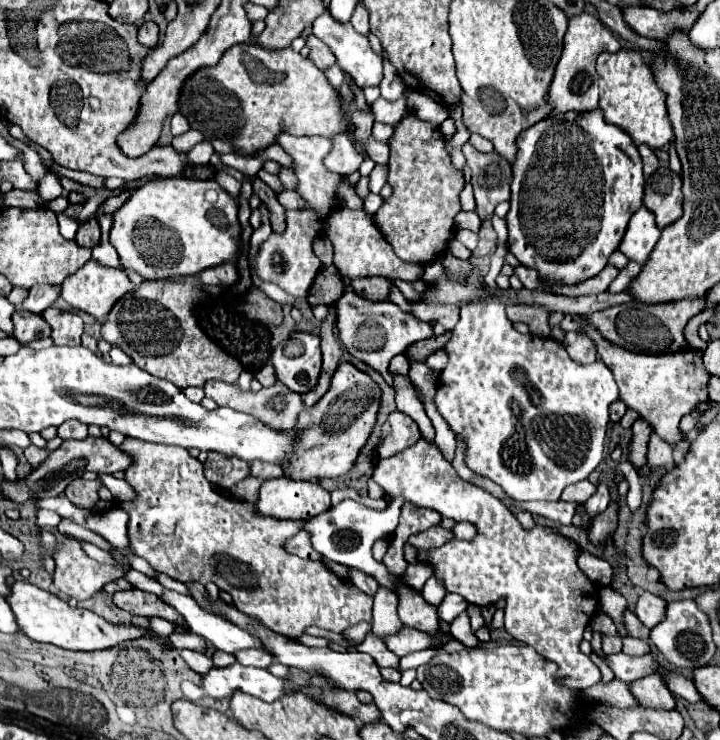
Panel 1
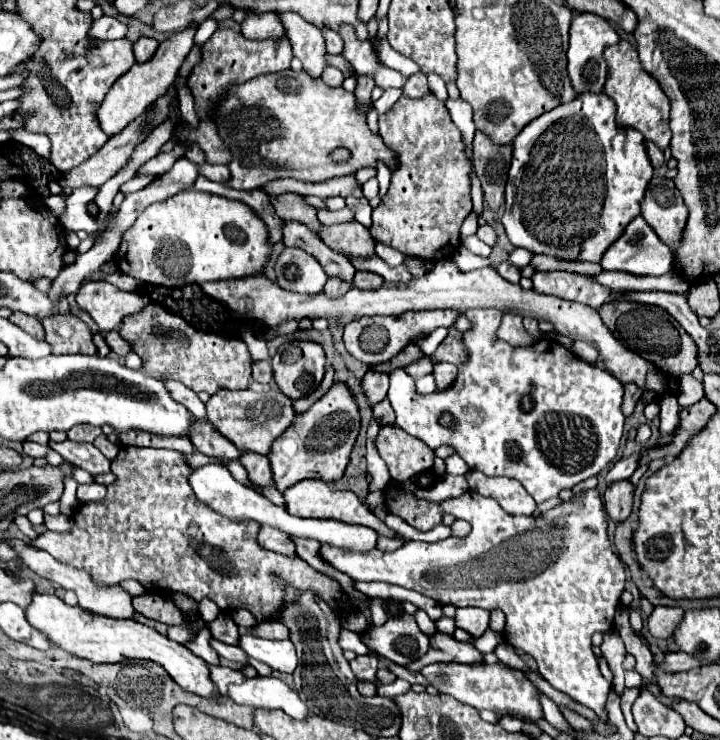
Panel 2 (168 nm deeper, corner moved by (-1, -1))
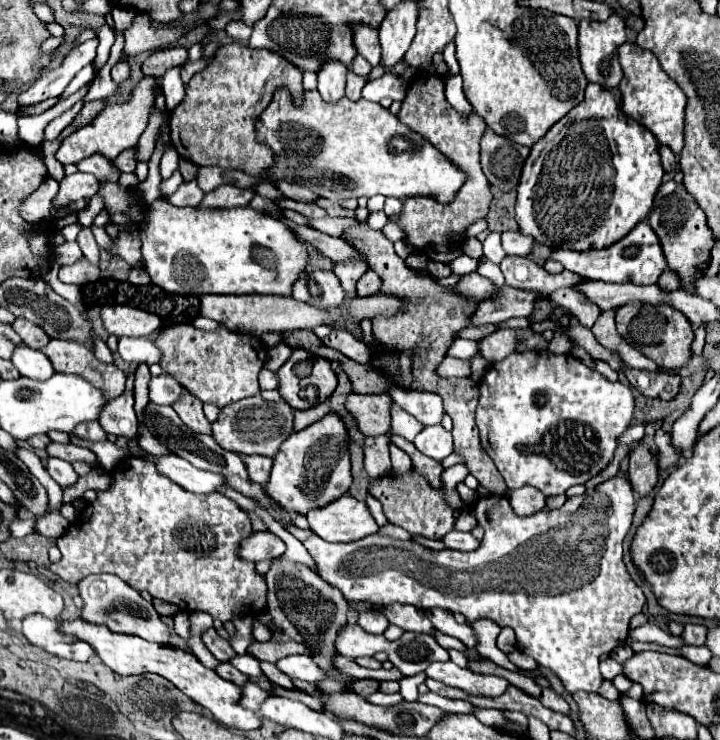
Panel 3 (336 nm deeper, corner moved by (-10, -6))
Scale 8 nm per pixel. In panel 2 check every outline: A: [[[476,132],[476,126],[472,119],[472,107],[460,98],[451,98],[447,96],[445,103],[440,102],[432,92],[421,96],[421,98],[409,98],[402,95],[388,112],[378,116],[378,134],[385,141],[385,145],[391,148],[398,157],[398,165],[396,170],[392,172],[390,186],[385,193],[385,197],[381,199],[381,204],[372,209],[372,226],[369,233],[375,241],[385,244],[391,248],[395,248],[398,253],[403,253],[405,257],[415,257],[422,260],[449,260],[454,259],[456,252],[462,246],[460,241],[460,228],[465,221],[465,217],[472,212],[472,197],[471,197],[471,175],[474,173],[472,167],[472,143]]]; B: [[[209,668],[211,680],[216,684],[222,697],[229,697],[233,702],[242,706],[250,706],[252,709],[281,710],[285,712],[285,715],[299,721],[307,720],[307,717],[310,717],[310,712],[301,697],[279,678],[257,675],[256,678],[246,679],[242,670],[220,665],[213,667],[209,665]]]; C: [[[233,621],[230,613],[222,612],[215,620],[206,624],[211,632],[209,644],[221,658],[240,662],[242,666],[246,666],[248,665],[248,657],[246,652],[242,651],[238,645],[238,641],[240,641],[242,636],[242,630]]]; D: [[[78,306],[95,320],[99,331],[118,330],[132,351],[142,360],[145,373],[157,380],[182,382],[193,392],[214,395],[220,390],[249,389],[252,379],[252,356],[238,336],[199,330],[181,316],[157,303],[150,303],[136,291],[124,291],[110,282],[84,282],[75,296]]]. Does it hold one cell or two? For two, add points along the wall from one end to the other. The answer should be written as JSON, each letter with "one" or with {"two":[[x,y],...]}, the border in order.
{"A":{"two":[[445,103],[444,106],[450,118],[462,133],[465,154],[470,160]]},"B":{"two":[[245,678],[242,682],[233,682],[227,688],[228,696]]},"C":{"two":[[211,637],[224,641],[237,645]]},"D":{"two":[[148,302],[140,311],[127,315],[121,321],[119,330]]}}

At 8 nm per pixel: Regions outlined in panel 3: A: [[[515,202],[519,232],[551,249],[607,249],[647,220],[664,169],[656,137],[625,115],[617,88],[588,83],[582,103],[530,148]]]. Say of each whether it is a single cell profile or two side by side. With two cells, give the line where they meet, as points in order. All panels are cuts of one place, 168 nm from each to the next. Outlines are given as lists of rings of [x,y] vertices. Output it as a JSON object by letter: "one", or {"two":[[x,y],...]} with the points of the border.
{"A":"one"}

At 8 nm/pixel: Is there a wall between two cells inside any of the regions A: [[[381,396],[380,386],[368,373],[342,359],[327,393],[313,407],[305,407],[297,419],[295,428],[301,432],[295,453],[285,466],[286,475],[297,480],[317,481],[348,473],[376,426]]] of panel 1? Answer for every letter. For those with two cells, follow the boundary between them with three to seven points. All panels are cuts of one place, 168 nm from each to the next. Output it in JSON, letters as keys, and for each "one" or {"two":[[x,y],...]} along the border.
{"A":"one"}

